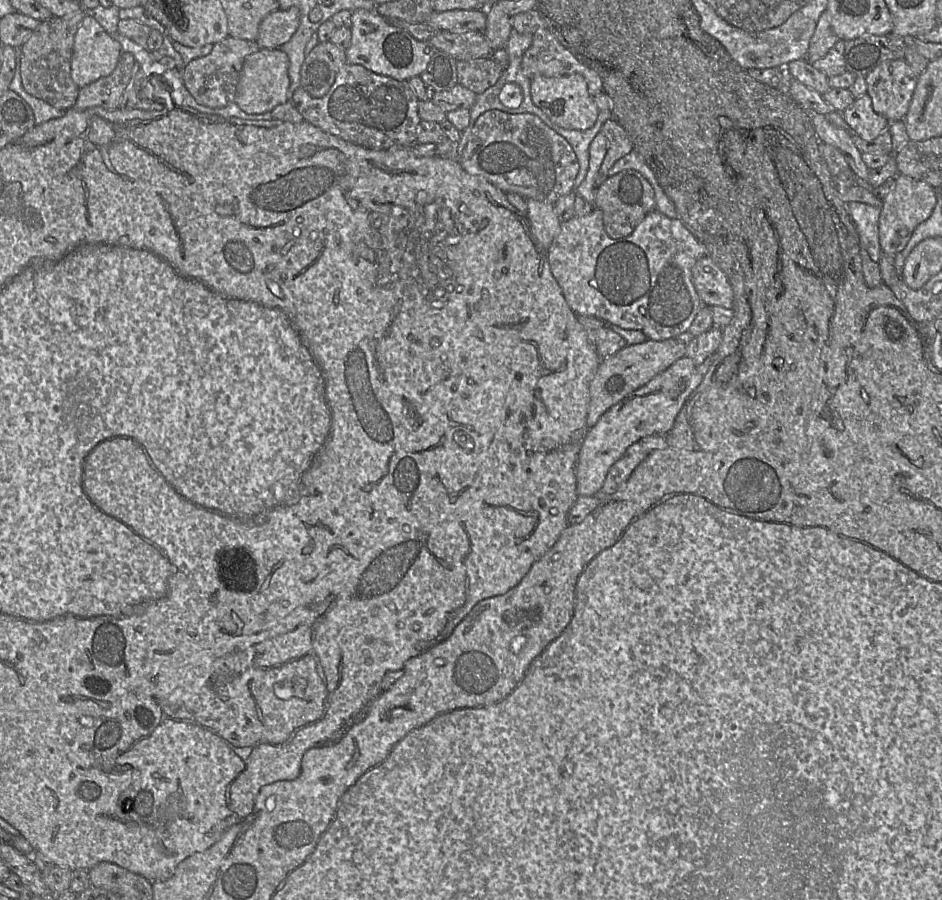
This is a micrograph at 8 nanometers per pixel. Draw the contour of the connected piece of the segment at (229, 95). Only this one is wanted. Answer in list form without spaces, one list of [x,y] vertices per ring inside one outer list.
[[[228,36],[220,42],[215,43],[208,55],[193,59],[185,67],[183,75],[184,84],[198,103],[211,108],[224,107],[234,102],[245,58],[259,50],[260,47],[256,41]]]

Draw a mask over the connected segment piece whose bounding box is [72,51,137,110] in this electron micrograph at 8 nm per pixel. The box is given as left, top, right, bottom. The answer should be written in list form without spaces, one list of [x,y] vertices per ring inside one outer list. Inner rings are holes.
[[[122,51],[112,73],[79,88],[79,94],[72,109],[85,110],[102,107],[114,110],[119,108],[123,93],[136,73],[137,62],[133,54]]]

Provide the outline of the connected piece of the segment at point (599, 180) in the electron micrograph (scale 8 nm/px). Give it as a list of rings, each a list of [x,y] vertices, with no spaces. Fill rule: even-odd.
[[[615,119],[607,120],[601,131],[607,138],[608,150],[596,178],[597,190],[609,177],[608,173],[612,166],[634,149],[627,132]]]

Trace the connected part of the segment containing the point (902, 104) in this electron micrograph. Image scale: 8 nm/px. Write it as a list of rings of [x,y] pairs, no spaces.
[[[904,58],[885,61],[875,67],[865,76],[874,111],[890,123],[903,120],[918,77]]]

